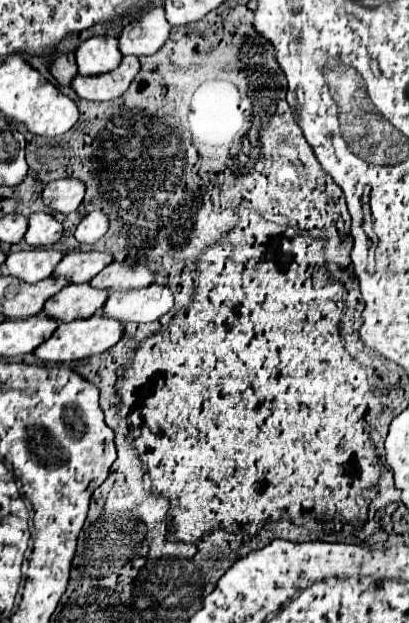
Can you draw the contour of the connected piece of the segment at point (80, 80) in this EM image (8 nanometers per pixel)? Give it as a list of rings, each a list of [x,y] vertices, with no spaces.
[[[125,55],[121,59],[121,65],[113,69],[113,73],[103,73],[101,77],[75,75],[71,79],[71,87],[83,99],[111,101],[127,91],[137,73],[139,73],[139,59],[133,55]]]

